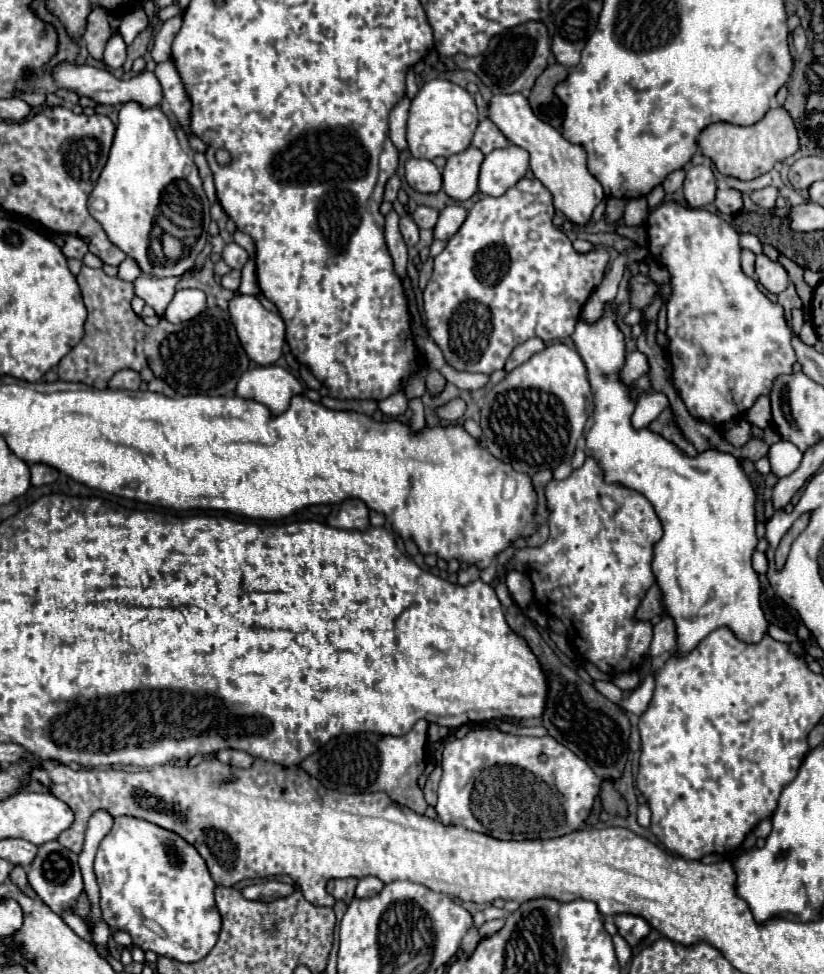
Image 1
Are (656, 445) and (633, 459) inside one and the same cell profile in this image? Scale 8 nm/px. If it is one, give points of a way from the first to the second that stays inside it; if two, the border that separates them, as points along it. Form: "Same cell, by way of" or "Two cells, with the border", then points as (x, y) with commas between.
Same cell, by way of (632, 450)

